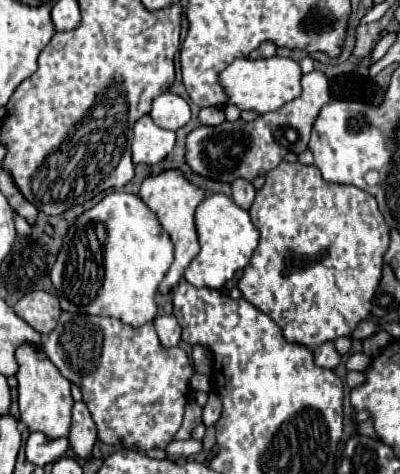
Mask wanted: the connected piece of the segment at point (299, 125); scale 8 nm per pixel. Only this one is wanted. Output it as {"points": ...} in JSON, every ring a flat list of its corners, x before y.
{"points":[[312,71,312,73,306,73,302,77,302,95,292,99,290,103,282,105,280,109,272,111,272,113,264,113,260,115,256,121,252,123,246,123,242,119,238,119,236,123,230,123,230,121,224,121,222,125,218,127,198,127,194,129,188,137,186,137,186,161,188,165,198,173,198,175,204,175,204,177,212,177,216,181,226,181,226,183,232,183,234,179,238,177,244,177,248,181,252,181,256,175,266,175,268,171,272,171,280,161,282,157,292,151,292,153,302,153,306,147,308,147,308,139,310,139,310,129,312,129,312,123,320,111,322,105,326,105,330,101,330,89,328,89,328,77,322,73,322,71]]}

